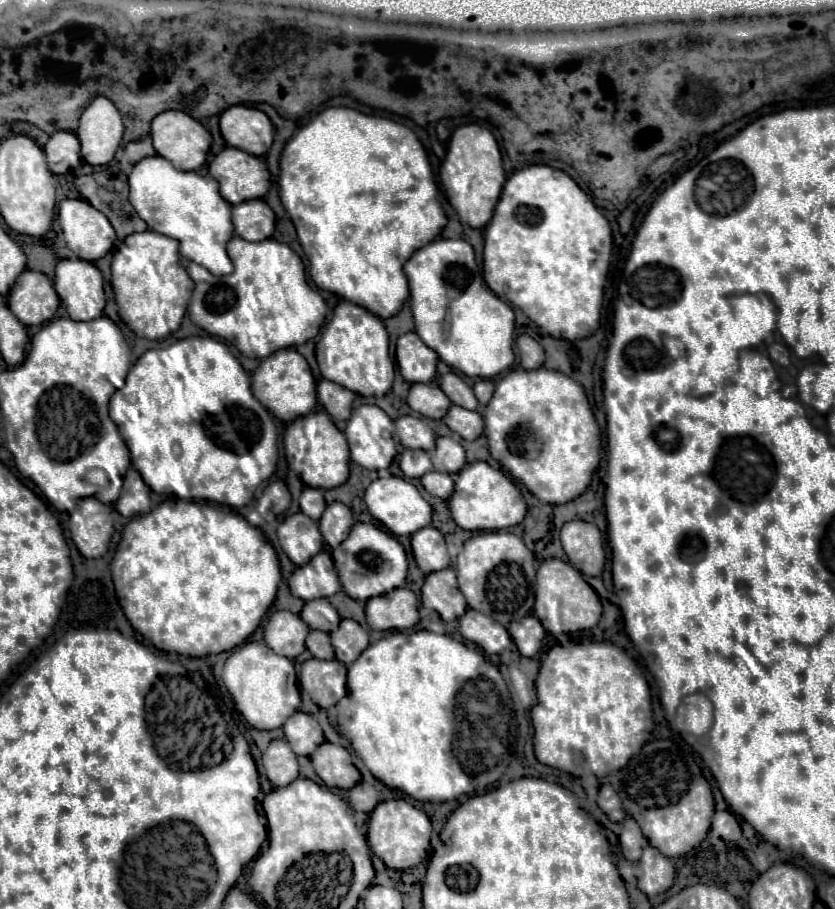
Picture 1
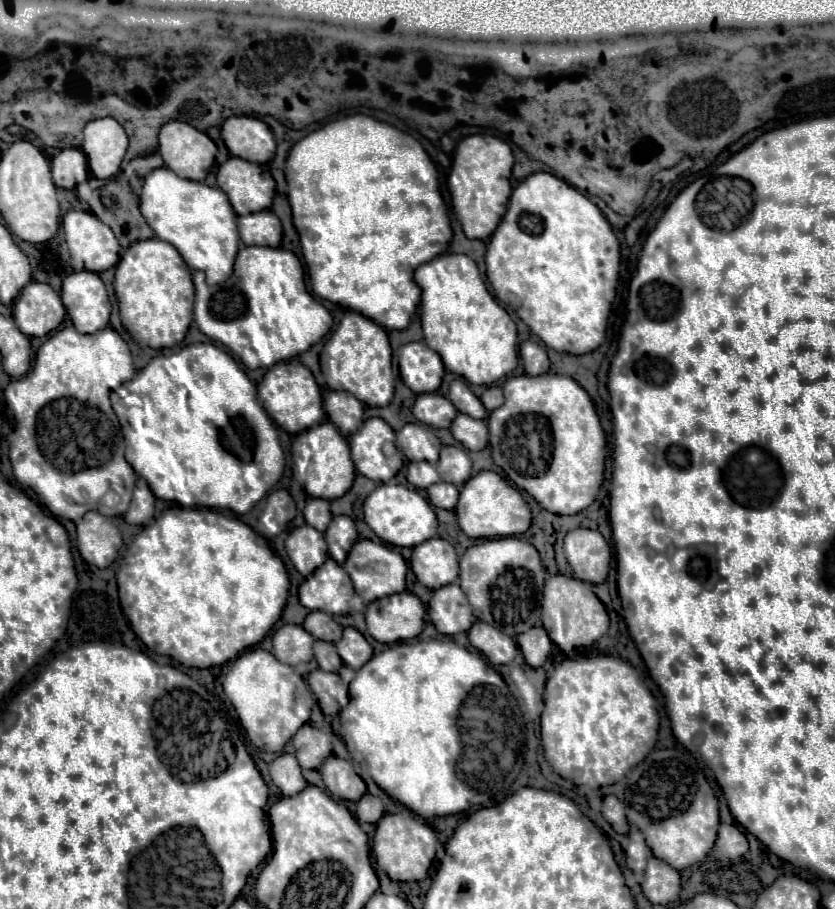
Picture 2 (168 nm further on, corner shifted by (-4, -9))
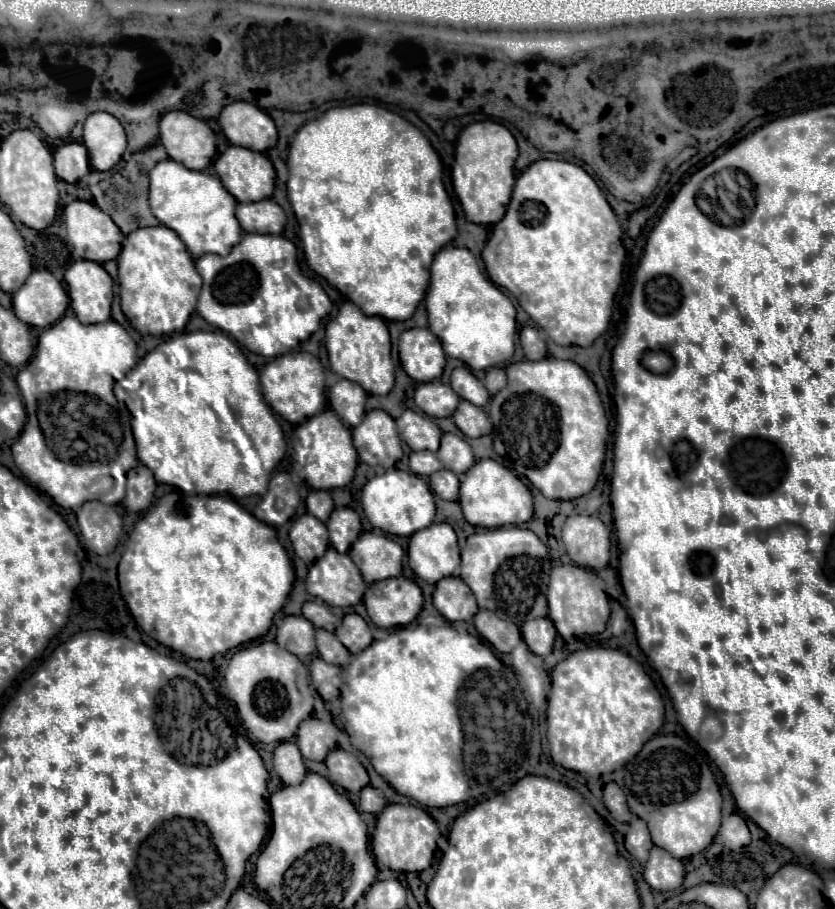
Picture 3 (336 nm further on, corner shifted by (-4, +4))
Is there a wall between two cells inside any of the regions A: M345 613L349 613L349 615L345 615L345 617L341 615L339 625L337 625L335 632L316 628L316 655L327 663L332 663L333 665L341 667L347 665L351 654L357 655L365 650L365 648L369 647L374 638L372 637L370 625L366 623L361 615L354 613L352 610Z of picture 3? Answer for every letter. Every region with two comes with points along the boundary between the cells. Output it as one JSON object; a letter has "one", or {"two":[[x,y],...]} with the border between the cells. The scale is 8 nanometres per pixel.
{"A":{"two":[[334,632],[336,638],[352,653]]}}

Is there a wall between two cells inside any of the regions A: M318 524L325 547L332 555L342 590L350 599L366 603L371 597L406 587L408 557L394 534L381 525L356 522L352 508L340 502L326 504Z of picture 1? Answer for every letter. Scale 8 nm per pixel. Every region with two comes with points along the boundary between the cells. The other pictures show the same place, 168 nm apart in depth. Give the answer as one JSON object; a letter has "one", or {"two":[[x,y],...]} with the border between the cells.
{"A":{"two":[[355,521],[341,542],[335,548],[329,549]]}}

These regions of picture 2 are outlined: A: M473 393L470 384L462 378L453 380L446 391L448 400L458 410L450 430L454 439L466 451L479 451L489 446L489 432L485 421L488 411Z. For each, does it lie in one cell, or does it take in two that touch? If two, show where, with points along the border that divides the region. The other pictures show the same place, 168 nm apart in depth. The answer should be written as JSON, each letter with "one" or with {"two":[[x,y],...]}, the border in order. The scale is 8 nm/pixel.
{"A":{"two":[[458,413],[466,413],[470,417],[482,418],[484,420]]}}

